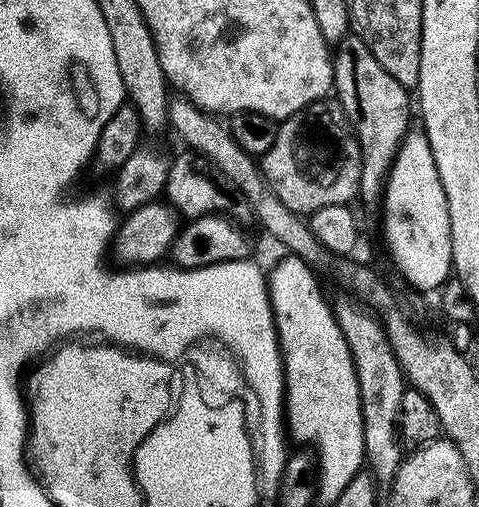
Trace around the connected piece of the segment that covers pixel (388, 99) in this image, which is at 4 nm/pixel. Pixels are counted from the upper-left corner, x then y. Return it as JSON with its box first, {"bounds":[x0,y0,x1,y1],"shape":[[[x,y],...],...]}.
{"bounds":[332,34,411,217],"shape":[[[350,34],[342,38],[335,46],[332,58],[335,96],[343,106],[357,140],[360,142],[361,170],[358,199],[360,204],[362,203],[366,207],[366,214],[376,217],[380,213],[380,204],[384,197],[384,186],[389,171],[393,166],[393,160],[397,156],[401,142],[411,126],[407,108],[409,96],[411,100],[411,92],[410,89],[405,88],[399,82],[395,82],[395,78],[391,78],[391,74],[387,74],[387,70],[383,70],[383,66],[379,66],[375,54],[371,54],[371,50],[367,50],[367,42],[363,42],[355,35]]]}

